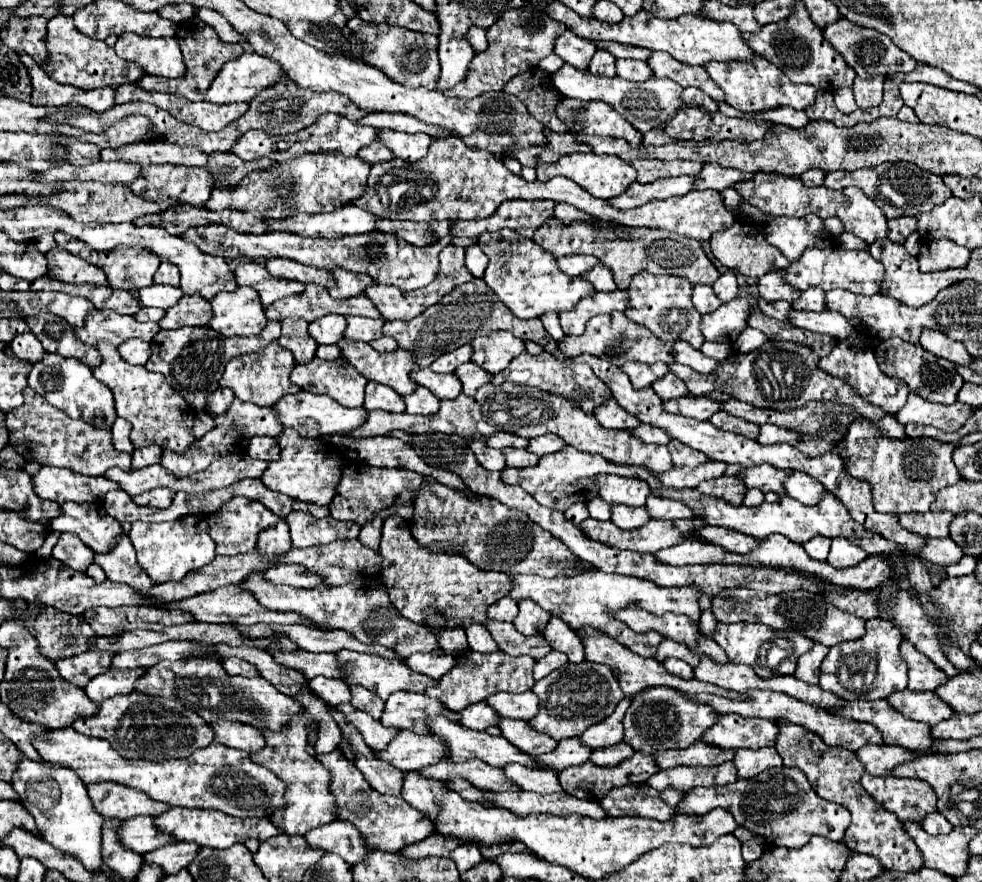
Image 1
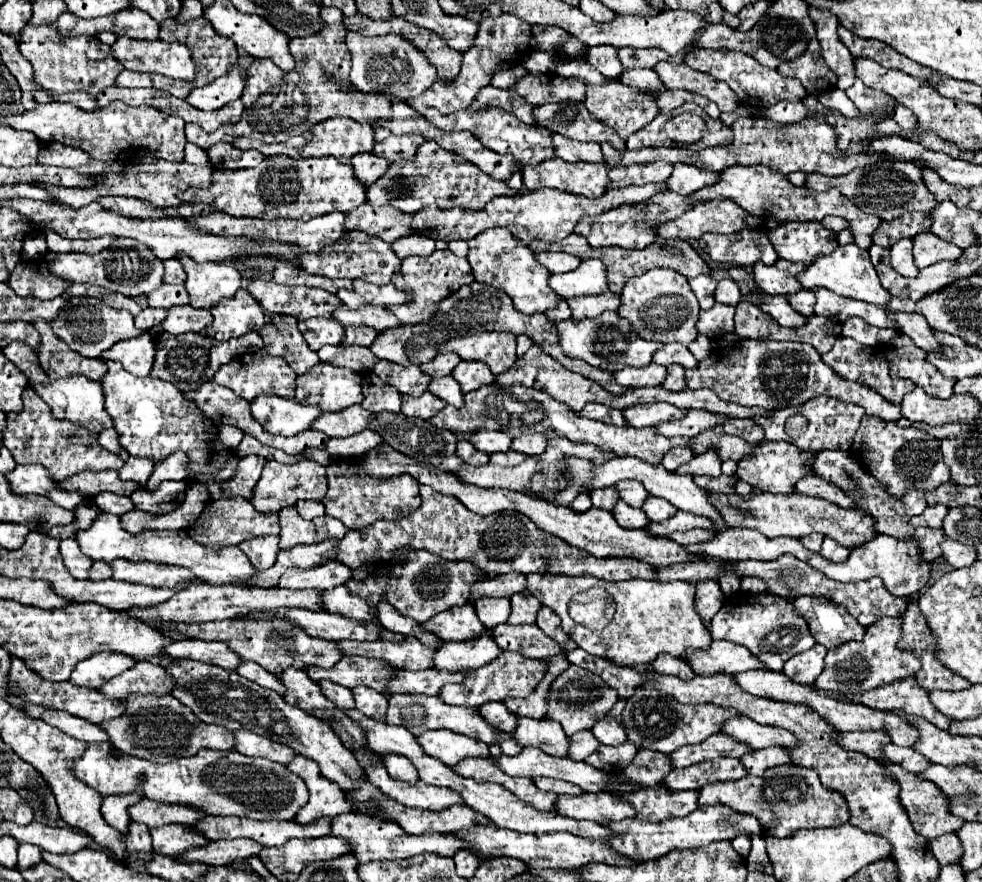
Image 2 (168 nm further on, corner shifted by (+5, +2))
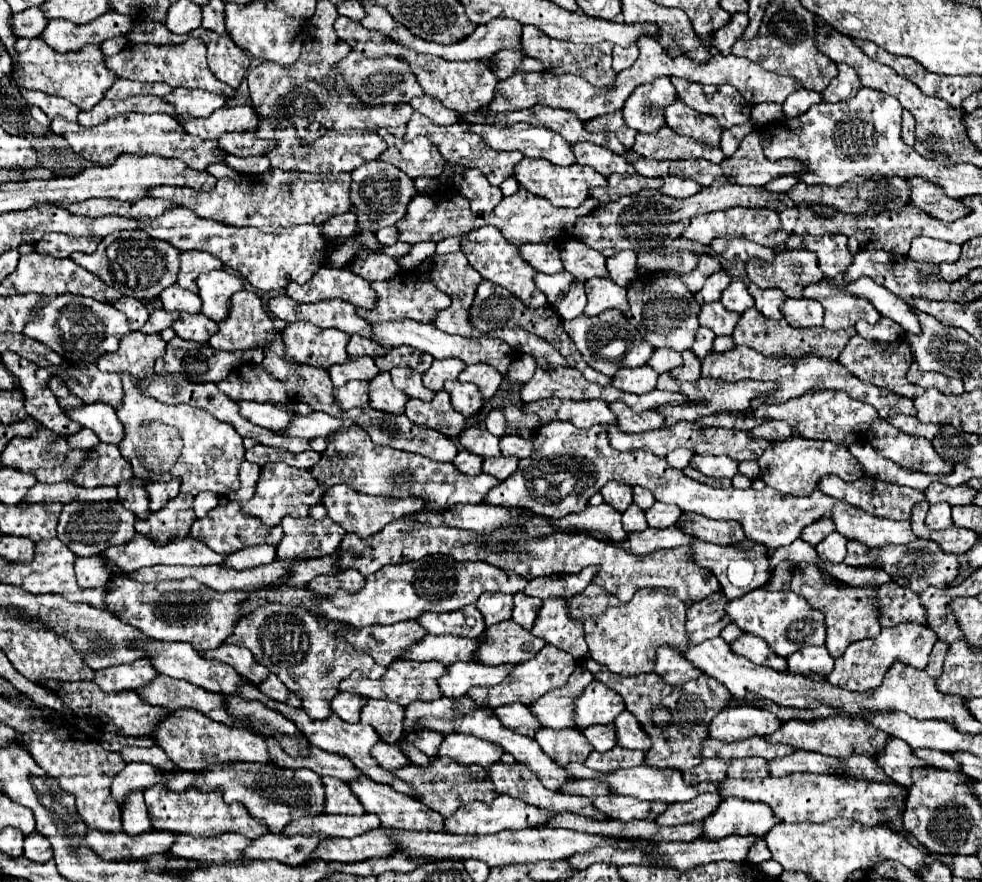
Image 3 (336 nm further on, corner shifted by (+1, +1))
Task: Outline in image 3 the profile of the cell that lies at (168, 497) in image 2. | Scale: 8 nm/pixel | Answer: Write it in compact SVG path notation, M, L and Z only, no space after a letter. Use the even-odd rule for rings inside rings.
M178 495L168 501L164 509L150 513L148 521L136 521L136 533L156 539L156 543L168 543L176 535L190 535L190 527L196 519L190 495Z

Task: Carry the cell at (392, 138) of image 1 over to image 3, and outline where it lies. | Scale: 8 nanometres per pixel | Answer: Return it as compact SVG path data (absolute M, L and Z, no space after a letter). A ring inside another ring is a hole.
M378 131L378 133L382 133L382 139L388 143L388 149L380 155L380 159L404 171L410 179L436 177L442 173L446 161L426 137L402 141L386 131Z

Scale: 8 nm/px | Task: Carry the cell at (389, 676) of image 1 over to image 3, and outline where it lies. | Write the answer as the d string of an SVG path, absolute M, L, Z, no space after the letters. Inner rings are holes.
M454 663L448 667L448 673L438 679L438 685L444 697L462 697L470 691L470 687L492 687L502 683L512 671L514 665L496 665L488 667L484 663Z

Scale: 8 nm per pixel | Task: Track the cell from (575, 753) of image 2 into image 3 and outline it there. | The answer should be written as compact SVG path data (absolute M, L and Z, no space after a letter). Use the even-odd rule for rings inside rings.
M612 723L600 727L586 727L584 729L584 735L586 739L594 745L594 749L598 753L604 753L604 751L610 751L614 745L616 745L616 727L612 727Z

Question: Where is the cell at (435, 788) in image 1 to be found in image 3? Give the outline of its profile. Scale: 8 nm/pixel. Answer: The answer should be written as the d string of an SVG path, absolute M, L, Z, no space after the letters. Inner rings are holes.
M378 741L376 747L372 747L372 755L376 763L380 763L380 767L384 767L386 771L400 769L408 763L408 757L396 745L388 745L384 741Z

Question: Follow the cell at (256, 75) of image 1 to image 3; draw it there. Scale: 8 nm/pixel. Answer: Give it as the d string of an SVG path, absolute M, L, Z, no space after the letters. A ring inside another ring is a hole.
M182 87L168 93L164 97L164 101L170 103L172 107L176 107L176 113L184 119L208 117L216 109L224 107L224 103L226 103L226 99L222 95L214 95L214 93L202 91L202 89L182 89Z

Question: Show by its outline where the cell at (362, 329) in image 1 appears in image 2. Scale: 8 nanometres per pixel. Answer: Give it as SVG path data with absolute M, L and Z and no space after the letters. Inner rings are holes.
M348 326L346 336L342 340L344 346L358 344L358 346L370 346L376 340L376 330L368 330L368 326Z

